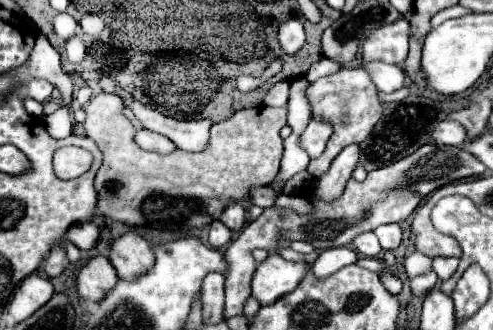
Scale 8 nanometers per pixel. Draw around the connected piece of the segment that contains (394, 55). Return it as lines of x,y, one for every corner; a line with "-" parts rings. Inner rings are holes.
404,18
394,24
380,26
362,44
362,60
382,60
388,64
402,64
409,51
410,23

